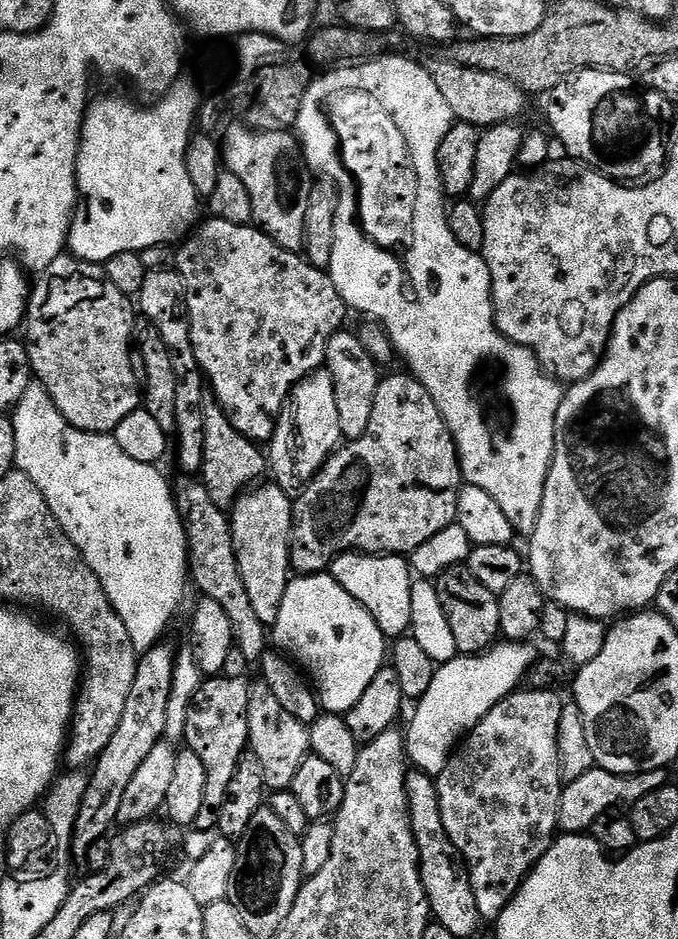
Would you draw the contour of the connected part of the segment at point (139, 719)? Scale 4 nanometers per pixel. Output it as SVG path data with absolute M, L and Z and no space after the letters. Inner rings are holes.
M168 642L155 644L149 652L143 653L137 659L134 686L130 686L130 695L126 698L122 722L118 722L118 730L114 738L110 738L110 746L102 750L102 754L90 768L86 794L82 798L82 806L78 810L78 818L72 831L70 852L74 855L87 857L91 844L105 839L113 831L112 824L115 825L118 821L122 797L130 787L130 781L138 766L142 766L150 750L154 750L154 746L158 746L165 739L166 714L170 710L170 694L174 686L177 659L178 653Z

